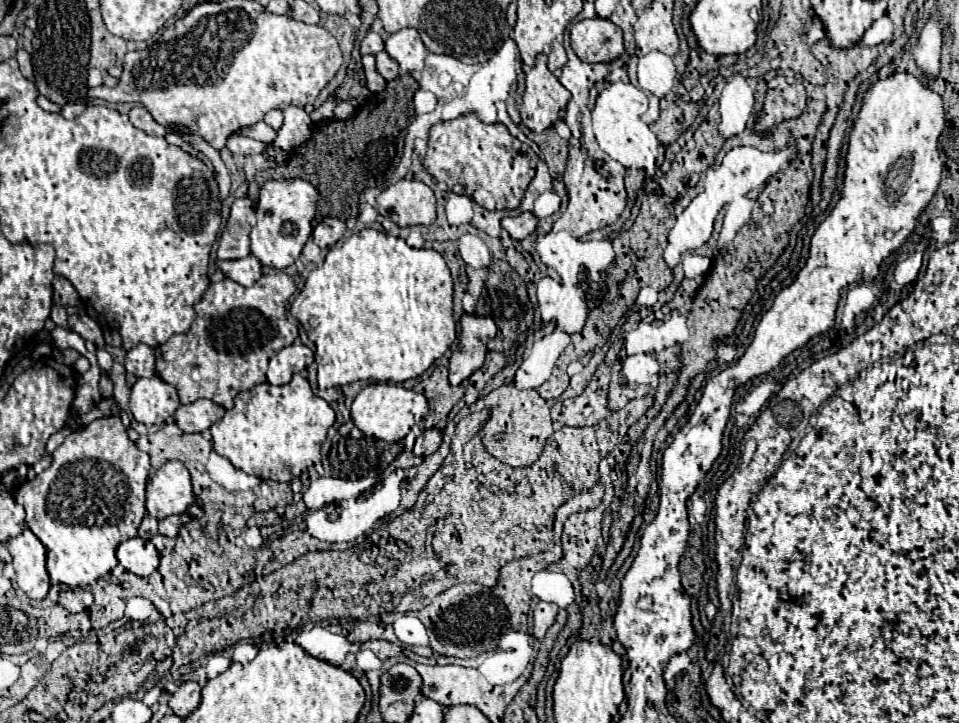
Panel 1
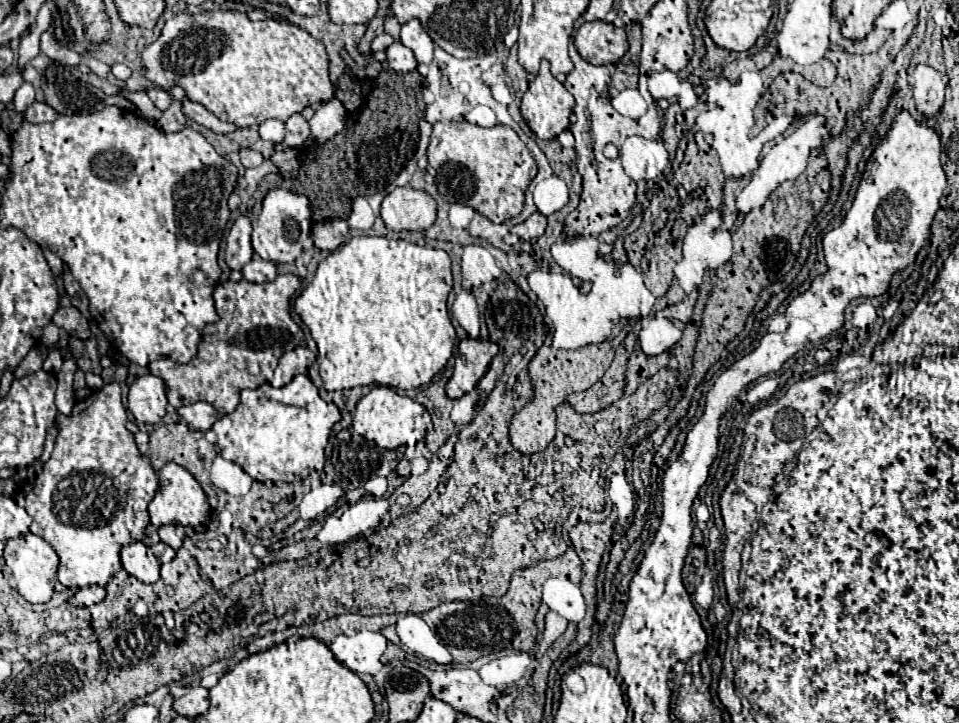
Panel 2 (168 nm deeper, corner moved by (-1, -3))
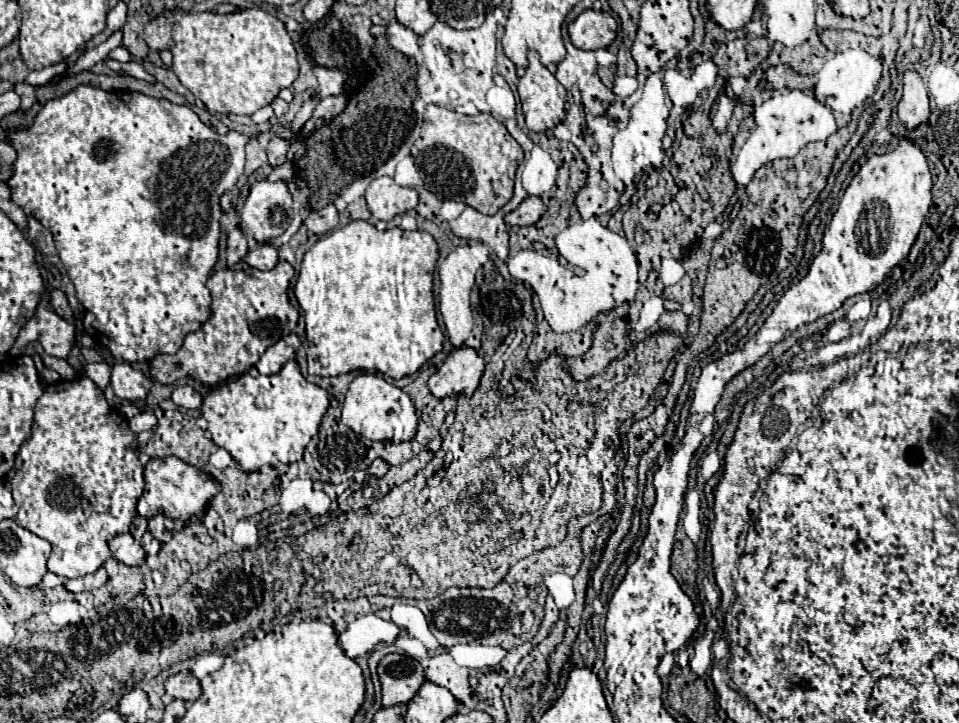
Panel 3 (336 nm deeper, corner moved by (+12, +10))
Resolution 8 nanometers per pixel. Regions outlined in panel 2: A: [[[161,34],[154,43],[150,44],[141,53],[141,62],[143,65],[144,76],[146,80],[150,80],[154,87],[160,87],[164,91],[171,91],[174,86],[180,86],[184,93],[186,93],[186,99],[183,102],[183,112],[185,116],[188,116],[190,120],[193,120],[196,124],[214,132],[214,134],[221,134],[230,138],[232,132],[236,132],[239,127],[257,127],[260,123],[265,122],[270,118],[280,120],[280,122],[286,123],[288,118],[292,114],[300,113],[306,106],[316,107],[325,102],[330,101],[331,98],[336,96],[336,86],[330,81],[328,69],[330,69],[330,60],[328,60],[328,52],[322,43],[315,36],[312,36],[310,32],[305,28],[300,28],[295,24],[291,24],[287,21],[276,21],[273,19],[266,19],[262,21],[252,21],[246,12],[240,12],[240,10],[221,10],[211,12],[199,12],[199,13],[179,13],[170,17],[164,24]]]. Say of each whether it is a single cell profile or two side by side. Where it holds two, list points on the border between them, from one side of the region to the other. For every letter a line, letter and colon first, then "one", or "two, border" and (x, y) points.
A: two, border (186, 99), (201, 103), (217, 117), (239, 126)

